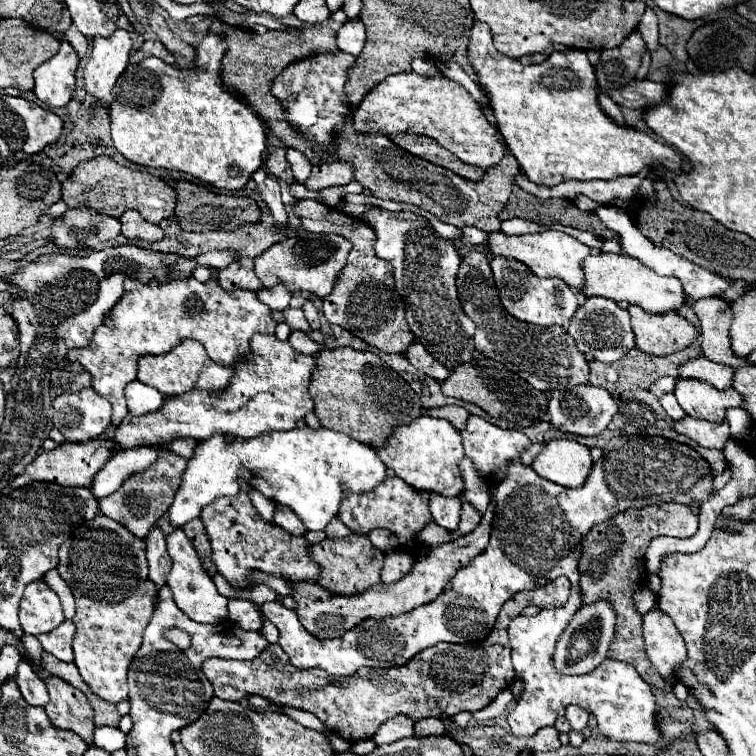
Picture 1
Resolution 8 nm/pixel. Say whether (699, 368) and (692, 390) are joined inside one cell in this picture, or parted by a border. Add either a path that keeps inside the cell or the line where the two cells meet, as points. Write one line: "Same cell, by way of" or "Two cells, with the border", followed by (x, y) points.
Two cells, with the border (679, 376), (685, 378), (692, 378), (693, 380), (706, 381), (706, 383), (713, 385), (713, 388), (719, 390), (726, 390), (732, 386)

